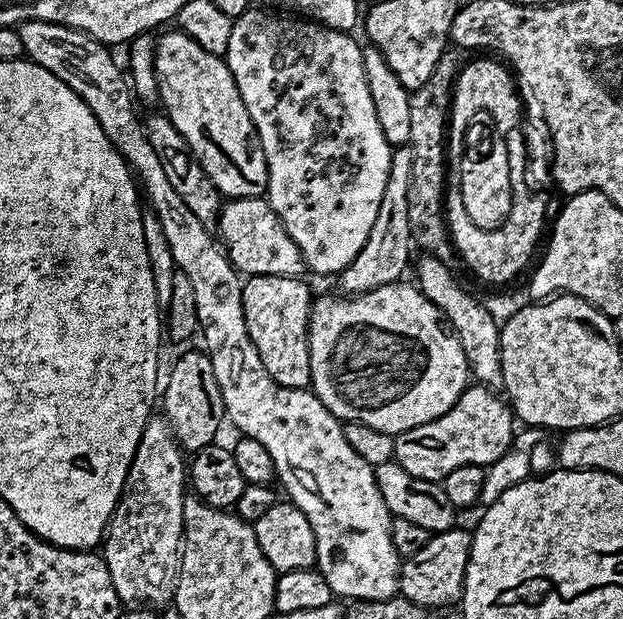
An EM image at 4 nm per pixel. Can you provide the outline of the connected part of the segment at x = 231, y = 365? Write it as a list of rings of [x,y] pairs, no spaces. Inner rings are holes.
[[[31,19],[28,23],[18,24],[17,27],[21,41],[23,42],[23,49],[26,58],[30,59],[32,63],[41,65],[45,69],[49,69],[49,73],[53,73],[61,81],[65,81],[65,85],[69,85],[69,89],[73,89],[73,93],[77,93],[81,97],[81,101],[85,101],[85,105],[89,105],[89,109],[93,113],[93,117],[97,117],[97,121],[101,125],[101,129],[109,137],[109,141],[119,150],[120,155],[127,160],[128,167],[137,176],[138,182],[141,184],[142,194],[151,202],[150,210],[157,217],[157,221],[161,225],[161,229],[165,233],[165,241],[169,241],[169,249],[173,253],[173,261],[176,268],[184,271],[189,277],[189,281],[193,281],[193,289],[197,293],[197,317],[199,318],[199,331],[201,332],[201,339],[207,342],[205,346],[206,354],[211,357],[211,364],[213,365],[213,373],[217,377],[217,385],[221,389],[221,397],[223,398],[223,409],[229,423],[235,427],[240,427],[242,434],[251,439],[260,442],[261,445],[271,454],[271,459],[274,463],[274,474],[277,481],[283,485],[287,495],[286,498],[294,504],[295,507],[301,509],[306,514],[306,519],[310,523],[310,528],[313,529],[315,541],[315,558],[317,569],[322,573],[326,579],[326,584],[329,585],[332,594],[336,596],[351,597],[353,601],[370,601],[370,600],[390,600],[394,598],[399,591],[399,574],[401,571],[401,558],[396,547],[393,545],[393,516],[385,505],[384,498],[381,497],[380,489],[376,485],[374,468],[368,465],[367,462],[353,453],[353,447],[349,445],[349,441],[345,441],[345,433],[343,432],[343,423],[334,415],[329,408],[326,407],[315,396],[314,390],[300,389],[297,387],[280,387],[279,384],[273,381],[273,377],[269,373],[269,369],[265,369],[265,365],[261,361],[261,357],[257,353],[257,349],[251,344],[251,338],[247,332],[245,325],[245,309],[243,308],[243,283],[241,282],[240,272],[236,271],[231,265],[231,260],[227,258],[222,246],[213,238],[209,232],[208,224],[203,223],[197,217],[193,217],[193,213],[189,213],[189,205],[185,205],[185,201],[181,201],[181,197],[177,197],[177,189],[173,189],[173,185],[169,185],[169,177],[165,177],[165,169],[163,162],[157,157],[157,153],[153,149],[153,145],[149,145],[147,140],[147,132],[141,119],[135,116],[135,111],[131,108],[133,104],[133,91],[129,86],[128,76],[121,68],[115,64],[115,59],[110,55],[108,48],[104,44],[91,38],[90,35],[85,34],[84,31],[78,31],[72,27],[65,25],[57,25],[49,21],[37,21]]]

